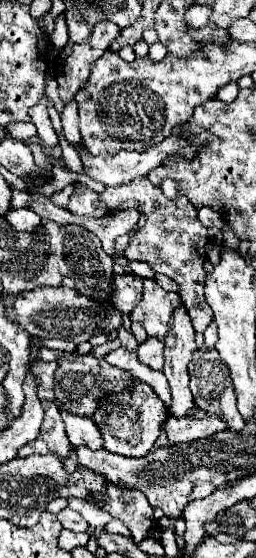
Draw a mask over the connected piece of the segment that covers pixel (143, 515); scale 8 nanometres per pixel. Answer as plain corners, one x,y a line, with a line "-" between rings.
109,484
101,508
113,518
119,518
129,528
133,542
145,540
149,532
159,528
159,524
153,520
153,508
149,506
145,494
141,494
139,490
123,490

